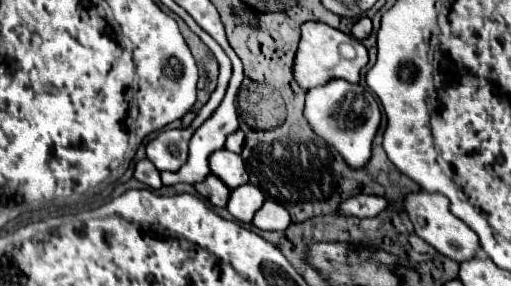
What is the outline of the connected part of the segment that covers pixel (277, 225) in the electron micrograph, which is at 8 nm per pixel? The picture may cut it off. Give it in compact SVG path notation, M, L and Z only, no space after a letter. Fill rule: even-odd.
M267 200L267 202L255 212L253 224L255 224L259 230L285 230L285 228L291 224L291 218L289 218L289 212L287 212L281 204Z

